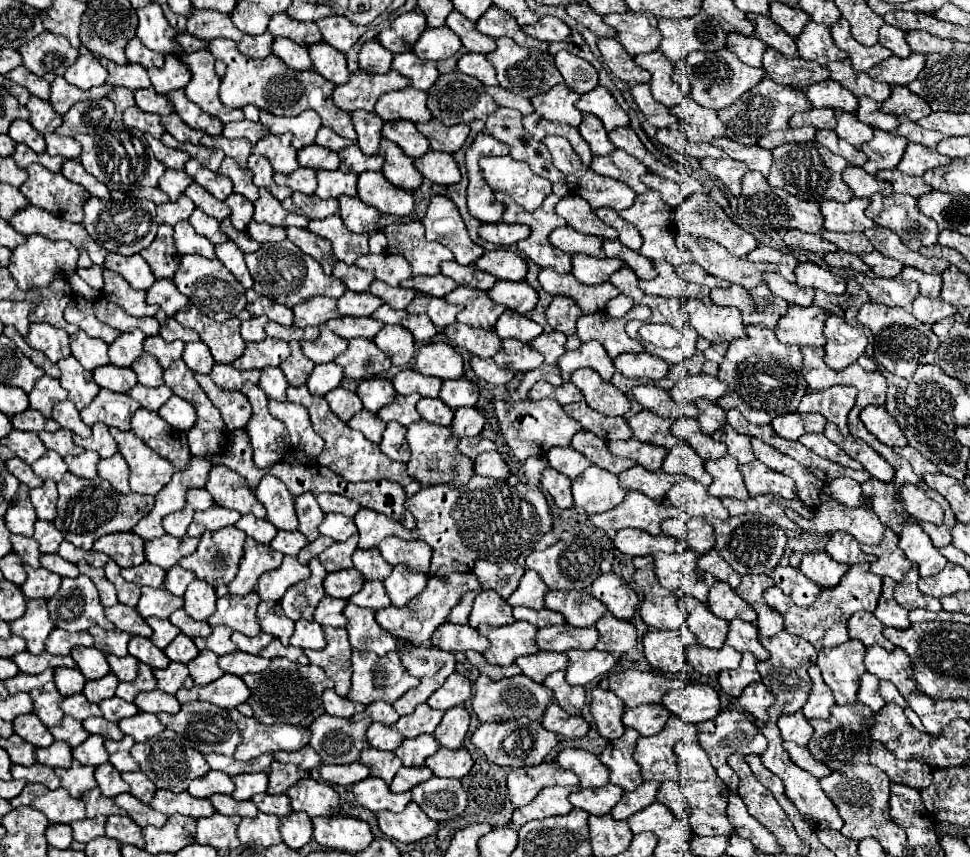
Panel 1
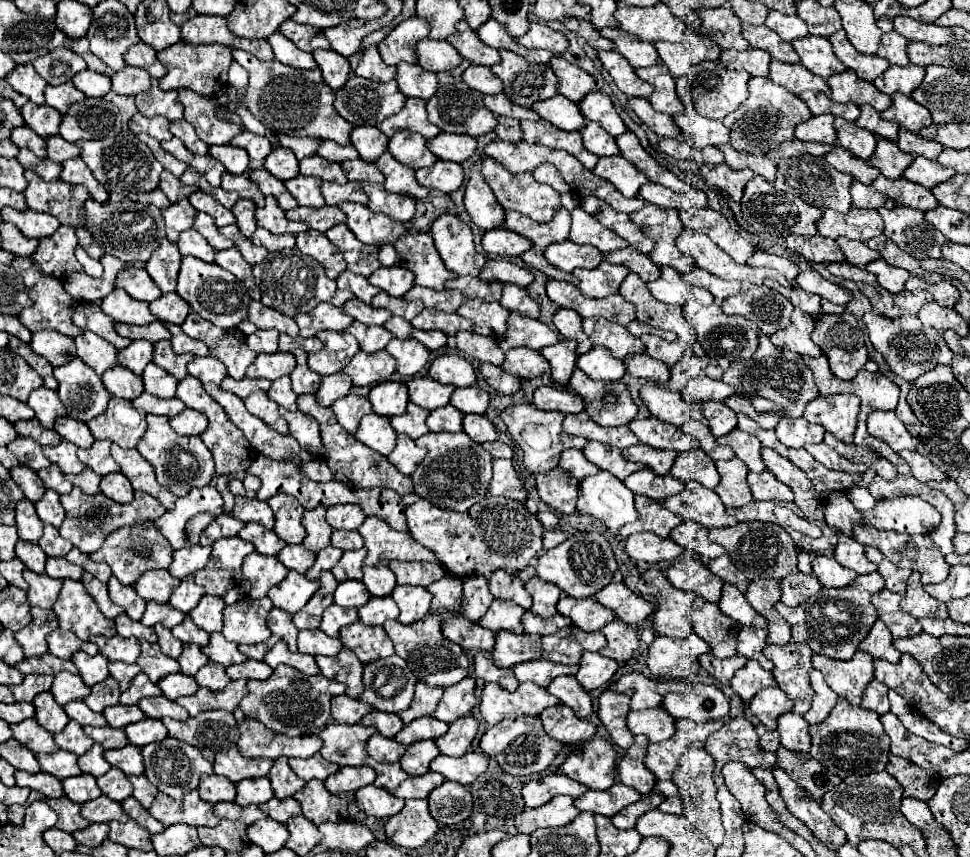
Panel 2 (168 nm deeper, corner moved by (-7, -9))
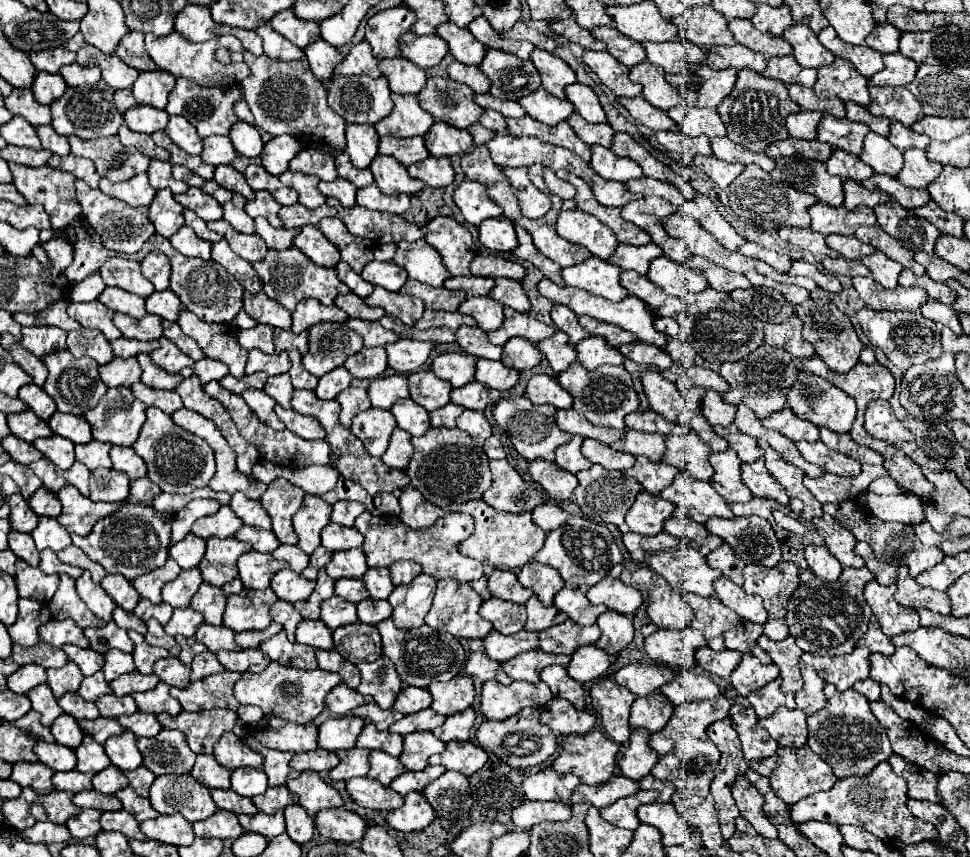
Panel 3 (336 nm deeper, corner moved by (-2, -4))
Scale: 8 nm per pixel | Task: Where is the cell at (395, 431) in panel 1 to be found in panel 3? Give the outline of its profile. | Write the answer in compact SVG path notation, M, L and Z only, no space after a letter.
M395 428L393 434L391 434L391 442L389 442L389 448L387 452L381 456L381 460L391 466L391 468L399 468L399 470L405 470L409 460L411 460L411 454L413 454L413 446L411 446L411 434L401 430L401 428Z

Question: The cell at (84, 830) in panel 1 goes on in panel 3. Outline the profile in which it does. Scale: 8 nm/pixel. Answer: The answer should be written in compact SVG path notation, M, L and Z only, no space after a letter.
M81 810L81 814L67 820L67 828L73 838L85 840L89 836L97 836L101 832L101 810Z

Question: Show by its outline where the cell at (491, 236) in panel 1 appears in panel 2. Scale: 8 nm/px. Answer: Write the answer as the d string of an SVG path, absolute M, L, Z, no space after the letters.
M490 229L482 237L482 247L490 255L502 255L502 257L512 257L512 255L522 255L528 251L530 241L524 239L522 235L512 233L510 229Z

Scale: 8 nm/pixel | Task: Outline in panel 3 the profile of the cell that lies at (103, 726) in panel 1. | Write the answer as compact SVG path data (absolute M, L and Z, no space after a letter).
M95 718L95 720L79 720L79 726L85 734L95 738L95 742L103 744L111 736L119 736L123 728L113 718Z

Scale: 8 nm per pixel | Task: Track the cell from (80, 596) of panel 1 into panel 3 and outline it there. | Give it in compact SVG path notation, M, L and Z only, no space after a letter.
M61 574L61 584L59 584L55 596L49 602L49 610L51 610L53 620L71 618L71 620L75 620L75 624L79 628L105 626L105 622L101 618L95 618L95 614L79 598L79 594L75 592L75 580L67 574Z

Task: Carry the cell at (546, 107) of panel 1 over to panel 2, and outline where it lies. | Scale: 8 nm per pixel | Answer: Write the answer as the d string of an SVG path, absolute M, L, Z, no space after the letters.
M554 95L550 99L538 101L532 105L532 109L542 119L550 121L554 127L564 129L564 131L578 131L586 123L580 109L570 99L564 99L562 95Z

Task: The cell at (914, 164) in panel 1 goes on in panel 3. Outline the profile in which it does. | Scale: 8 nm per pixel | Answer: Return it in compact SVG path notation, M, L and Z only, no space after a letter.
M911 148L903 156L905 156L905 166L897 174L899 182L903 182L903 186L927 188L927 184L931 184L943 170L943 166L939 162L931 162L925 156L925 150Z

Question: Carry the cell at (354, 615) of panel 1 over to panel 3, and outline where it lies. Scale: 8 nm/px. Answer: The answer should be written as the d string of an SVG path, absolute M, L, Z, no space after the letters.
M363 622L339 626L333 632L333 640L335 650L353 664L373 662L383 654L383 644L377 628Z

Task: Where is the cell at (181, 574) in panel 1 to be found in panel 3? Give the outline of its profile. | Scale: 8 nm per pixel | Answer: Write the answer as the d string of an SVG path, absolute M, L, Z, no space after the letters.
M197 568L181 570L181 574L163 586L163 602L173 608L187 608L197 588L201 586L201 574Z

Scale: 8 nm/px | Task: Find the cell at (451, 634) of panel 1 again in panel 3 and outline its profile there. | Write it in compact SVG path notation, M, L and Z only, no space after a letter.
M437 580L437 594L433 598L433 606L431 606L429 614L425 616L425 624L431 626L433 630L449 632L455 638L483 640L491 632L493 626L479 616L479 606L481 606L481 598L469 584L455 582L455 580Z

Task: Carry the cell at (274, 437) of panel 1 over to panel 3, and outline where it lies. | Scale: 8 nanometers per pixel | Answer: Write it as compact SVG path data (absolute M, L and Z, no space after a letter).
M245 390L241 396L247 402L247 406L259 416L261 422L269 424L273 430L283 430L285 428L285 424L273 412L275 400L271 396L267 396L263 390Z

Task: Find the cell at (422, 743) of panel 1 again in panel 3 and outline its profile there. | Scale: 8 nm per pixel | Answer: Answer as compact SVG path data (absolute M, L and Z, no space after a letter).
M413 732L403 738L403 752L399 756L401 764L409 772L423 770L431 754L443 752L445 744L439 742L431 732Z

